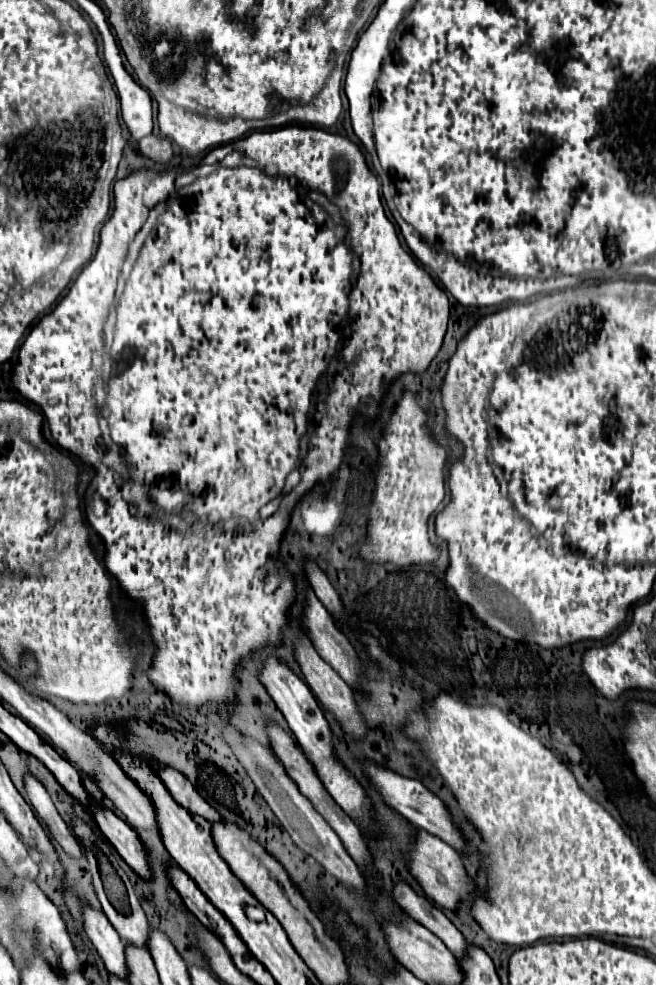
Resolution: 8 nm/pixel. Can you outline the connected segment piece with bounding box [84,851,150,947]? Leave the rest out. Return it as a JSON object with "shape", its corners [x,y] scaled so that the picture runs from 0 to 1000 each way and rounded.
{"shape":[[[128,864],[134,876],[137,876],[137,888],[140,888],[140,898],[143,905],[155,917],[155,925],[162,927],[165,935],[171,937],[171,941],[183,947],[183,951],[189,955],[201,955],[204,959],[220,959],[226,955],[226,933],[213,921],[213,915],[207,913],[207,907],[201,903],[201,898],[195,901],[195,923],[183,925],[177,923],[177,919],[171,919],[171,915],[165,913],[165,909],[159,907],[152,888],[149,888],[149,880],[146,880],[146,870],[137,864]]]}

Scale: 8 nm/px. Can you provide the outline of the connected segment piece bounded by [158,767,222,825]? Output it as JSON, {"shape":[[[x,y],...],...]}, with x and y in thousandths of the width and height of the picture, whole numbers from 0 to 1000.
{"shape":[[[241,779],[241,787],[244,787],[247,795],[253,797],[253,801],[259,803],[262,811],[277,821],[284,821],[287,825],[296,825],[302,829],[311,829],[323,838],[338,836],[338,829],[329,825],[329,821],[323,821],[311,813],[311,809],[296,801],[296,797],[277,785],[271,785],[268,781],[259,781],[259,779]]]}

